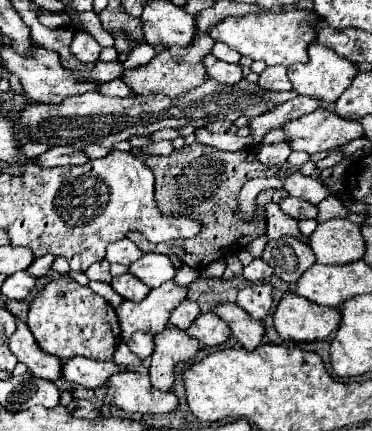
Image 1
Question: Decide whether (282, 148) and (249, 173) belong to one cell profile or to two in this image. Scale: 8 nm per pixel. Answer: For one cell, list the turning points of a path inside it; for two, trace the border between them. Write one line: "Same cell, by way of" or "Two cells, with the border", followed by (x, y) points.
Two cells, with the border (256, 147), (257, 160), (260, 160), (260, 163), (263, 163), (267, 166), (279, 166)

